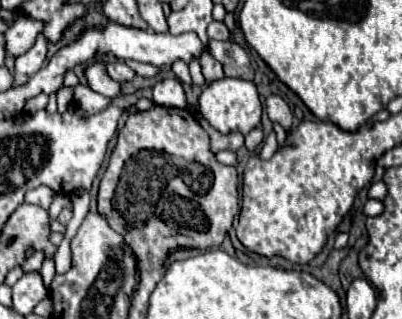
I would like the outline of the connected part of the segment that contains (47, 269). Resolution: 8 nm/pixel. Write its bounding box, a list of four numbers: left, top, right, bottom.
[40,257,56,287]

